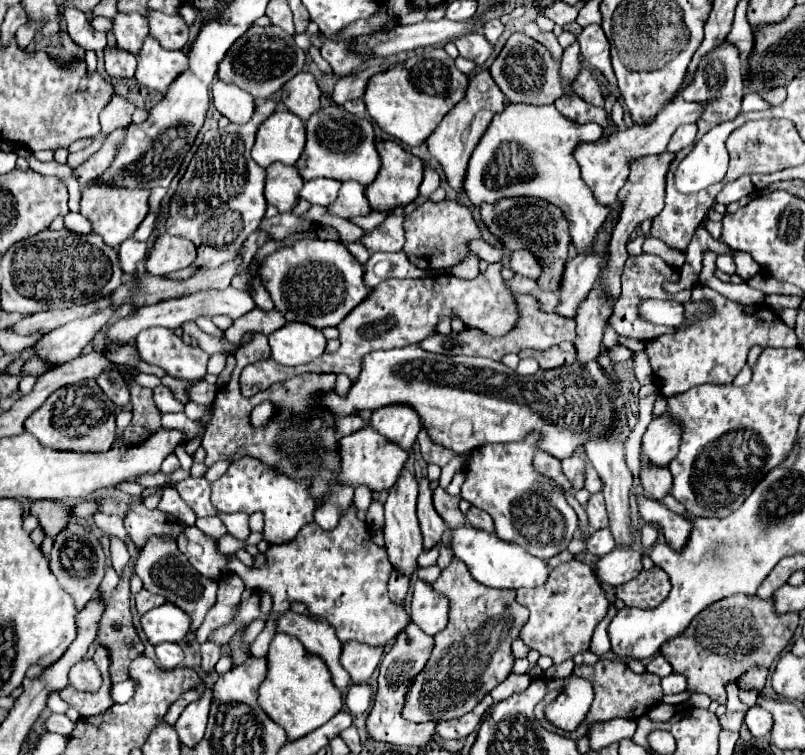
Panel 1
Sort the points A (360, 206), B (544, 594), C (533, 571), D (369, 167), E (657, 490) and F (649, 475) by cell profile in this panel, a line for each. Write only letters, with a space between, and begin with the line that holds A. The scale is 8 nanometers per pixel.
A
B
C
D
E F

